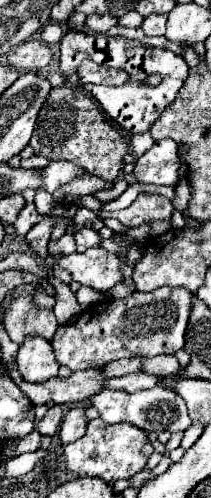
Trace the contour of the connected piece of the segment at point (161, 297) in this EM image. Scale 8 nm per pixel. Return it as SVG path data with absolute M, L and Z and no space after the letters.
M162 286L152 292L134 292L128 298L104 300L80 312L74 322L56 330L52 348L56 360L74 370L100 368L110 360L158 354L176 354L184 346L184 332L190 316L192 294L184 288Z

